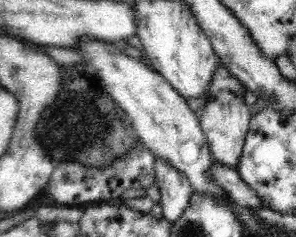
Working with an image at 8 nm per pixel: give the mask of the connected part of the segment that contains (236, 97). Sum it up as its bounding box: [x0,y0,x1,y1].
[197,61,251,169]

